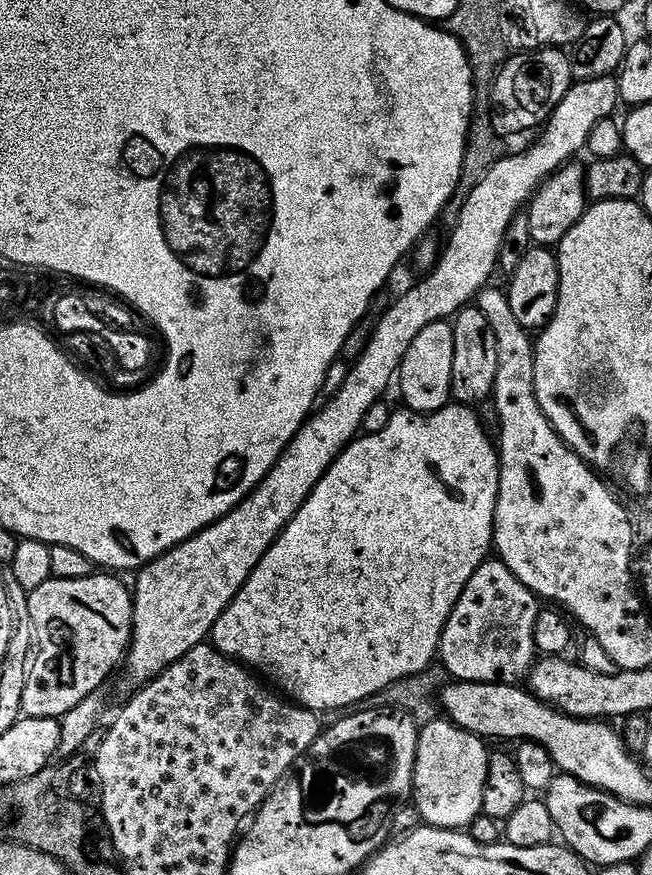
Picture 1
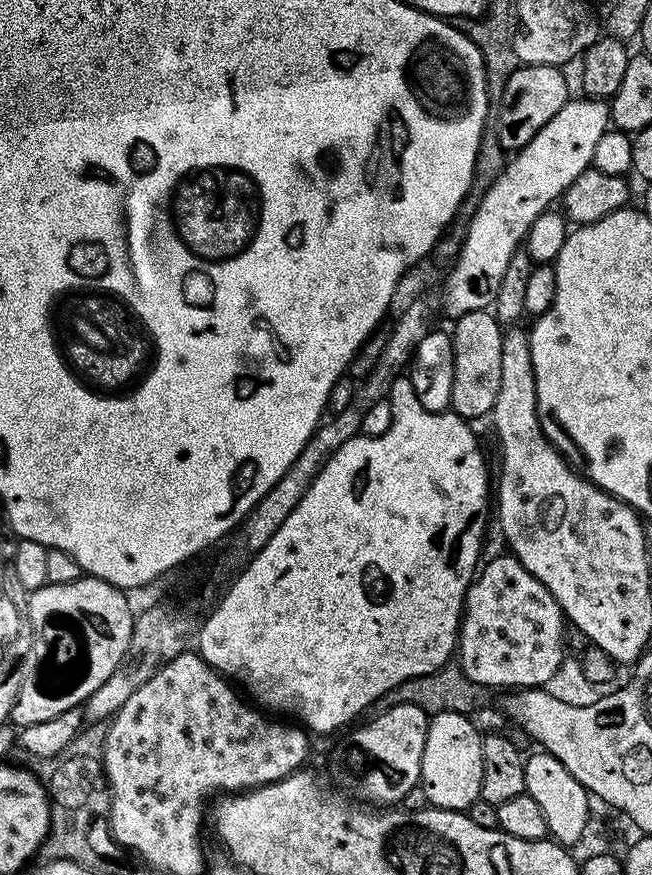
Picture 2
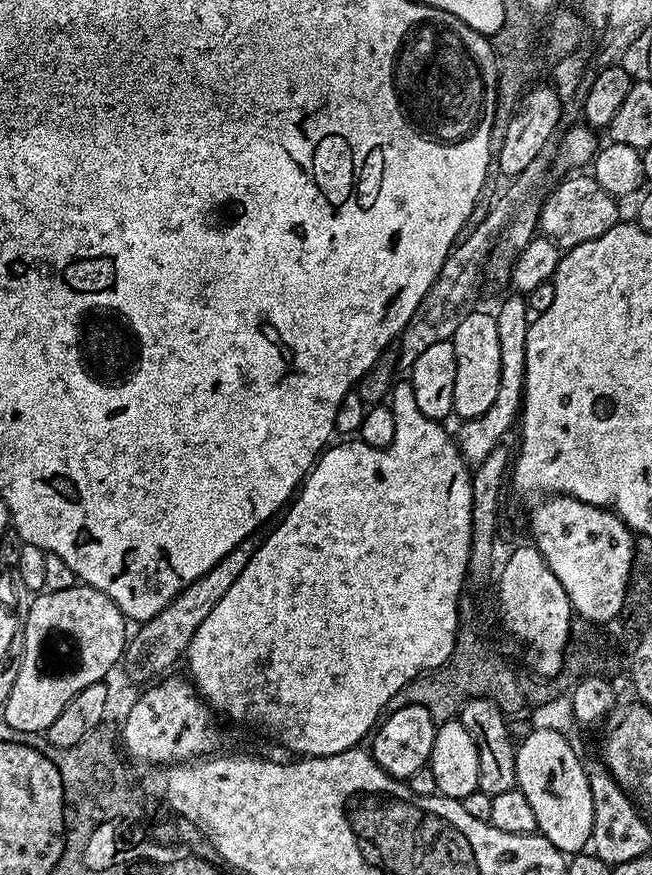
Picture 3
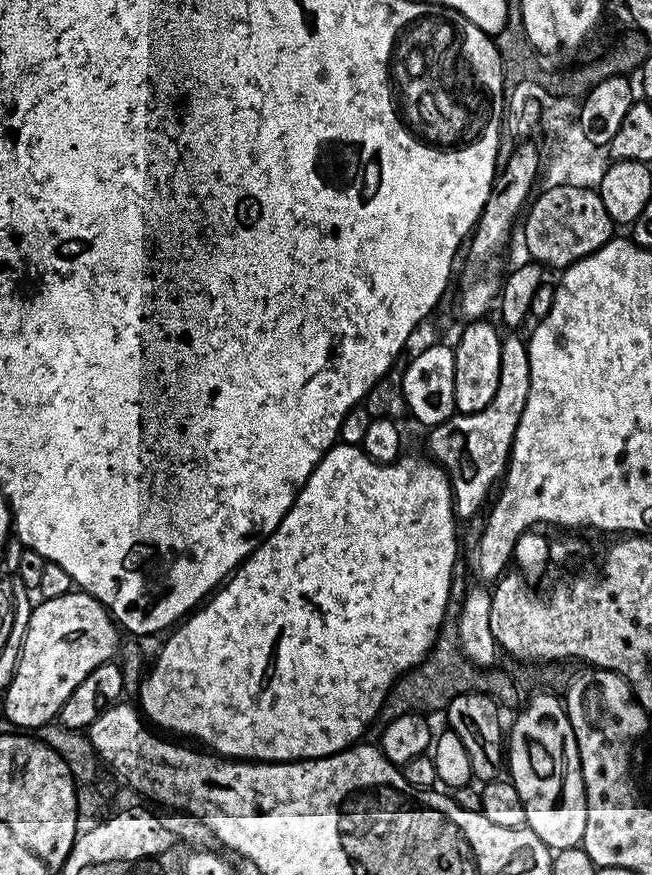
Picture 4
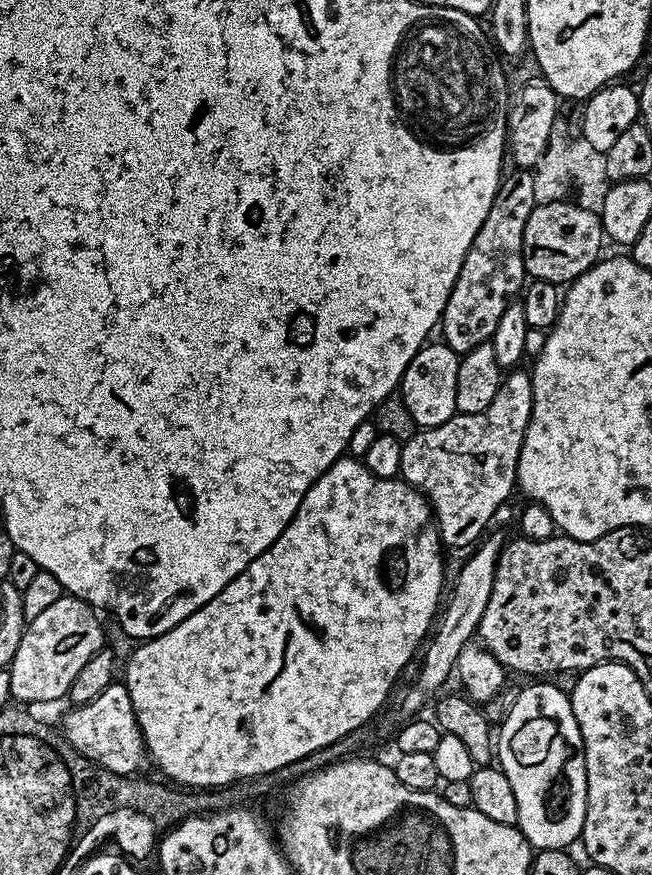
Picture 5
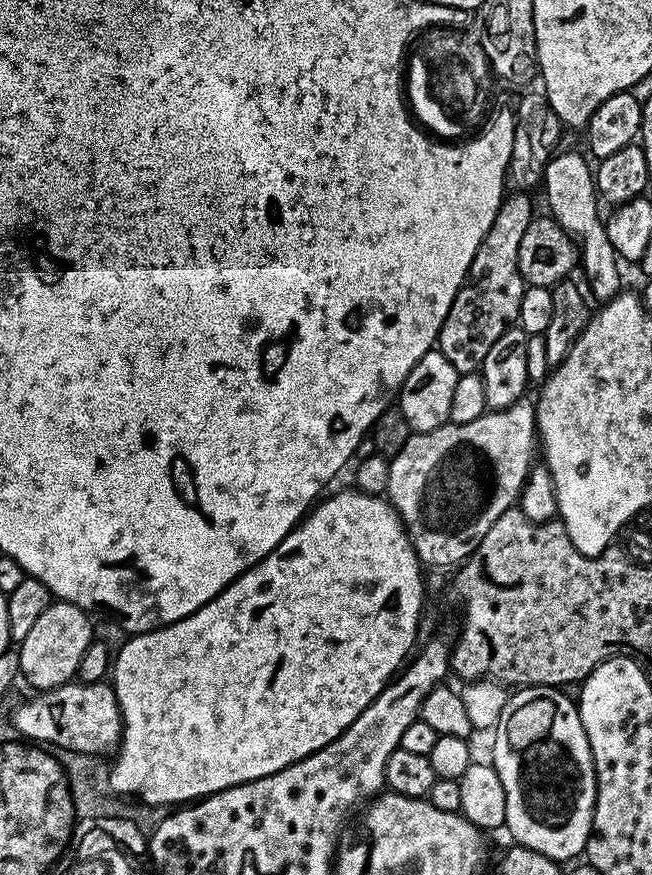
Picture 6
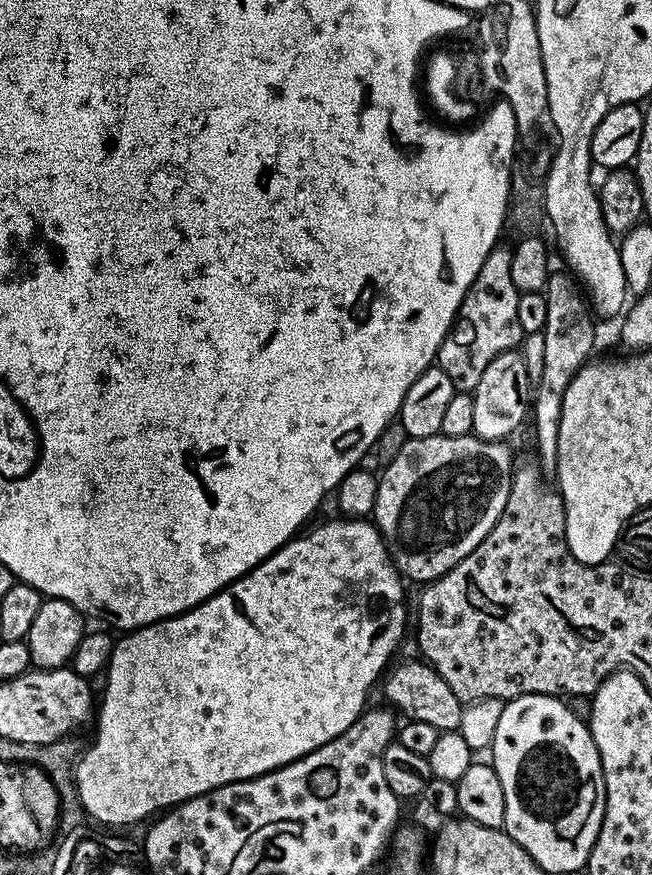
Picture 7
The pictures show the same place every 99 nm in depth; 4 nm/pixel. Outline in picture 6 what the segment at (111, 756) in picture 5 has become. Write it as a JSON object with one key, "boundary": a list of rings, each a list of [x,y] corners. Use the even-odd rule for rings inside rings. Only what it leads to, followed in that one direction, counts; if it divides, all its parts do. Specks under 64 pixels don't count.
{"boundary":[[[69,682],[61,684],[59,688],[41,691],[29,704],[11,713],[10,719],[19,735],[29,741],[53,749],[61,747],[64,752],[78,751],[99,758],[104,756],[103,752],[111,753],[119,745],[122,735],[120,703],[116,701],[116,692],[108,682]]]}

